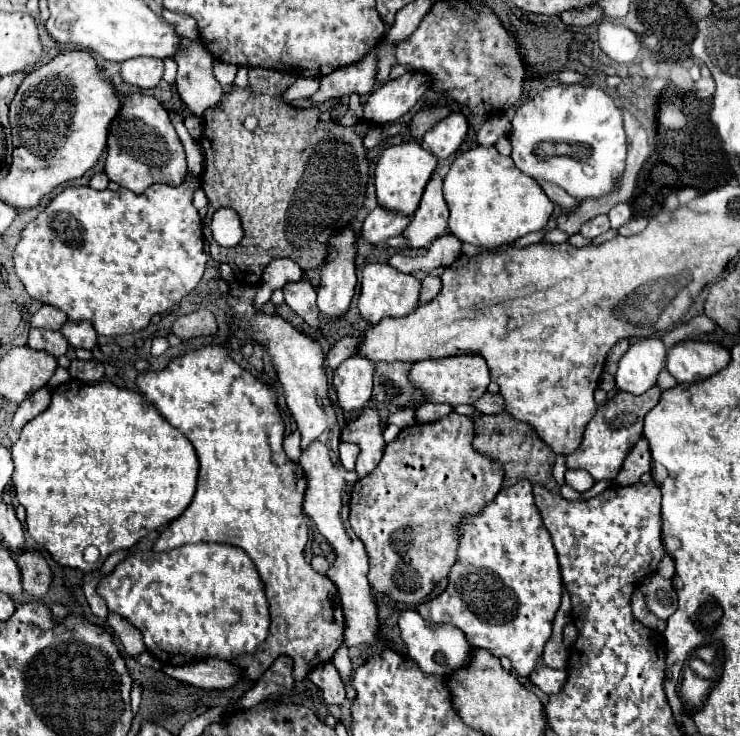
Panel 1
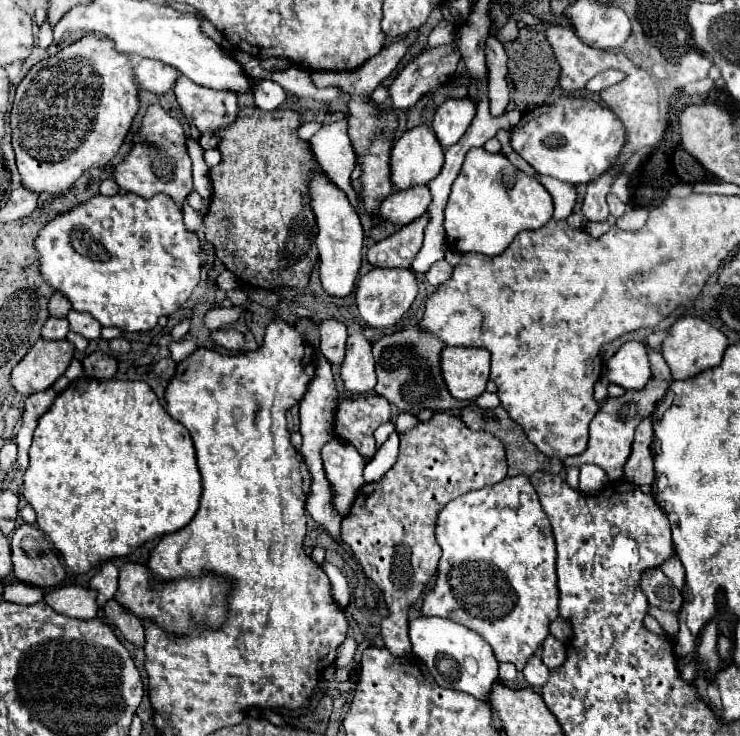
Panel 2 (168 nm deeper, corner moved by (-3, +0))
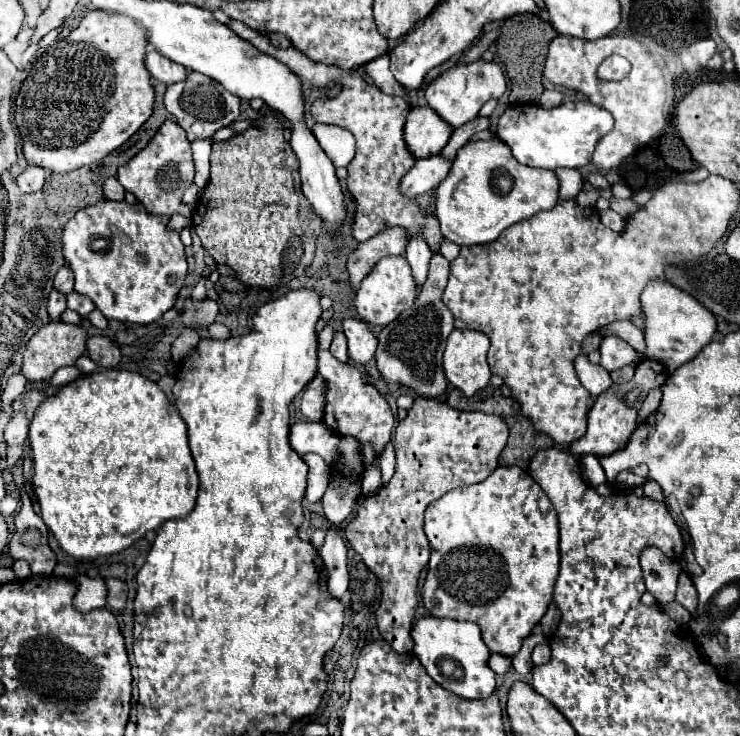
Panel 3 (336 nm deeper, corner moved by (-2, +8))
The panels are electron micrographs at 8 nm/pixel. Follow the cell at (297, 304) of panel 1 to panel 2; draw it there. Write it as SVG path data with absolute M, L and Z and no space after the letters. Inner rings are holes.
M334 319L320 321L320 353L334 365L340 365L344 359L344 345L346 345L346 325Z

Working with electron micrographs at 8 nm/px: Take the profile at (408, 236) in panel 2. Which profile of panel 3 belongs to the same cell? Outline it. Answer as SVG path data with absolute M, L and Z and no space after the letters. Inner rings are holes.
M385 229L377 237L359 243L359 247L347 255L347 271L349 271L349 287L353 293L357 293L361 281L367 277L367 273L377 265L381 257L387 255L403 255L405 247L409 243L409 235L405 229Z

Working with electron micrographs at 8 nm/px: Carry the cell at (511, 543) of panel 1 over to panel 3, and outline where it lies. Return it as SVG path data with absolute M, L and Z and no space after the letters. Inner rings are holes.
M497 467L483 483L453 489L449 493L445 493L441 499L433 501L425 509L425 535L431 545L431 557L427 563L427 577L425 577L425 583L421 589L421 597L423 597L423 605L429 611L429 615L449 617L455 621L475 621L479 625L481 637L491 653L513 657L521 649L521 641L533 631L533 627L541 621L547 607L551 605L553 585L559 575L559 521L557 521L557 511L553 509L549 497L545 497L543 489L539 489L539 485L529 477L527 471L523 471L519 467Z

